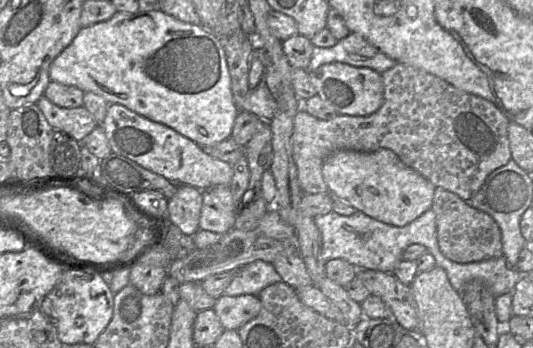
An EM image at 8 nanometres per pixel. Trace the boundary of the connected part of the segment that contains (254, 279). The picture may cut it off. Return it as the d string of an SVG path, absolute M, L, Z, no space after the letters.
M256 260L237 270L224 295L258 295L265 287L281 281L281 276L271 263Z

